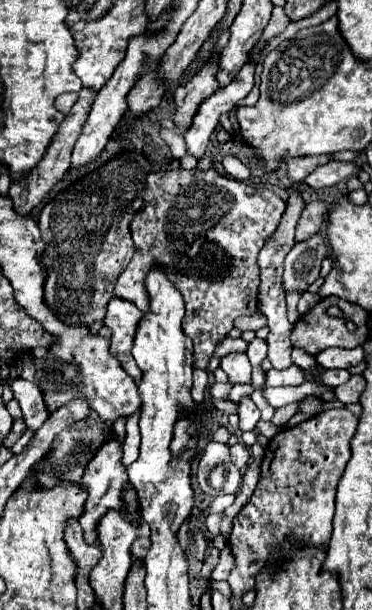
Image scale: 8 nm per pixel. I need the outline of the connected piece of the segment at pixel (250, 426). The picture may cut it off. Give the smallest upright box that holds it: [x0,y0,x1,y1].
[238,395,260,431]

